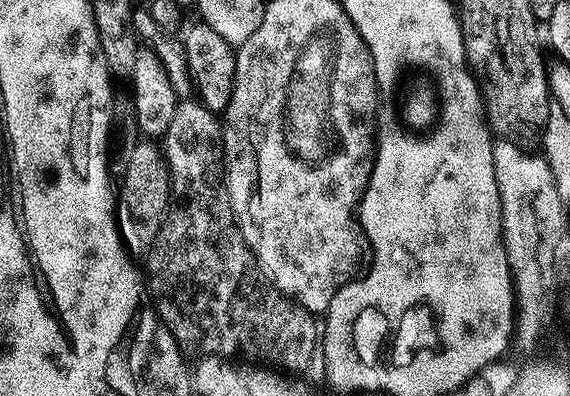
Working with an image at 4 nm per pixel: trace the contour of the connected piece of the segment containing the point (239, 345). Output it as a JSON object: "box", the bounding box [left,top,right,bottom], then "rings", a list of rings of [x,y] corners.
{"box":[145,97,321,372],"rings":[[[194,97],[176,101],[173,108],[173,120],[161,139],[161,149],[163,155],[167,157],[167,167],[171,173],[171,202],[167,205],[167,215],[163,218],[159,235],[155,238],[155,244],[145,258],[145,261],[147,261],[145,274],[149,279],[149,293],[156,310],[159,312],[159,319],[165,323],[167,330],[174,336],[180,347],[187,352],[192,350],[195,356],[209,354],[242,356],[244,359],[254,360],[256,363],[266,364],[268,367],[278,368],[283,372],[303,372],[299,370],[308,369],[314,360],[314,350],[321,342],[320,327],[318,325],[315,327],[316,315],[312,311],[305,309],[300,302],[296,302],[290,295],[277,289],[274,282],[263,273],[263,268],[259,265],[259,259],[255,257],[251,247],[243,239],[242,232],[239,231],[239,221],[235,218],[231,201],[227,195],[227,183],[223,169],[223,127],[220,115],[214,114],[209,108],[205,108],[203,103]]]}

